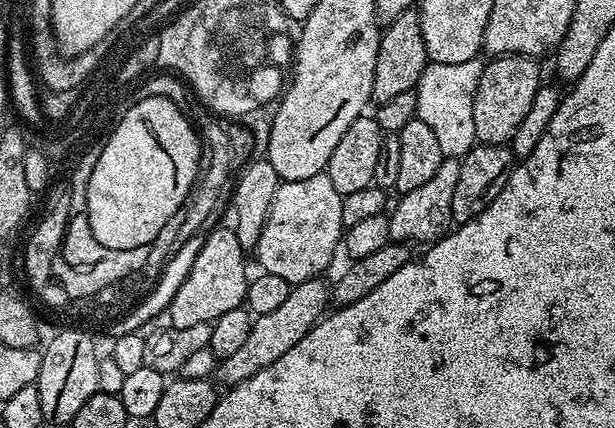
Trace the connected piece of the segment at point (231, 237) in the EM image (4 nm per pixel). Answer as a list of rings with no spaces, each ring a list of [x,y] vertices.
[[[213,227],[203,237],[205,240],[198,244],[189,272],[180,280],[177,293],[166,311],[167,318],[172,319],[169,320],[171,327],[198,326],[198,322],[211,324],[226,314],[226,310],[234,310],[247,301],[250,271],[244,265],[246,250],[238,242],[235,227],[220,227]]]

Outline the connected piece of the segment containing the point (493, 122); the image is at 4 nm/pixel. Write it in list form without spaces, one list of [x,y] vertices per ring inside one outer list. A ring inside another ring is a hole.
[[[497,56],[483,65],[478,82],[478,90],[474,94],[474,130],[476,139],[481,144],[508,144],[514,130],[518,130],[522,118],[526,118],[530,106],[534,102],[534,94],[540,88],[542,77],[540,68],[531,56]]]

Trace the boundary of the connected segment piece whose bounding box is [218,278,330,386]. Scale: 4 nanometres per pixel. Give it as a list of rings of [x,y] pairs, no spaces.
[[[317,278],[295,285],[291,294],[286,298],[286,302],[279,304],[271,314],[257,316],[253,319],[252,329],[246,342],[236,353],[225,356],[219,361],[218,377],[220,376],[221,385],[224,383],[224,386],[231,386],[246,382],[246,378],[258,374],[258,370],[266,370],[270,362],[278,362],[278,358],[282,358],[282,354],[286,354],[290,346],[306,338],[308,331],[316,325],[317,320],[325,315],[330,304],[329,285],[327,283],[324,285],[322,281],[323,279]]]

